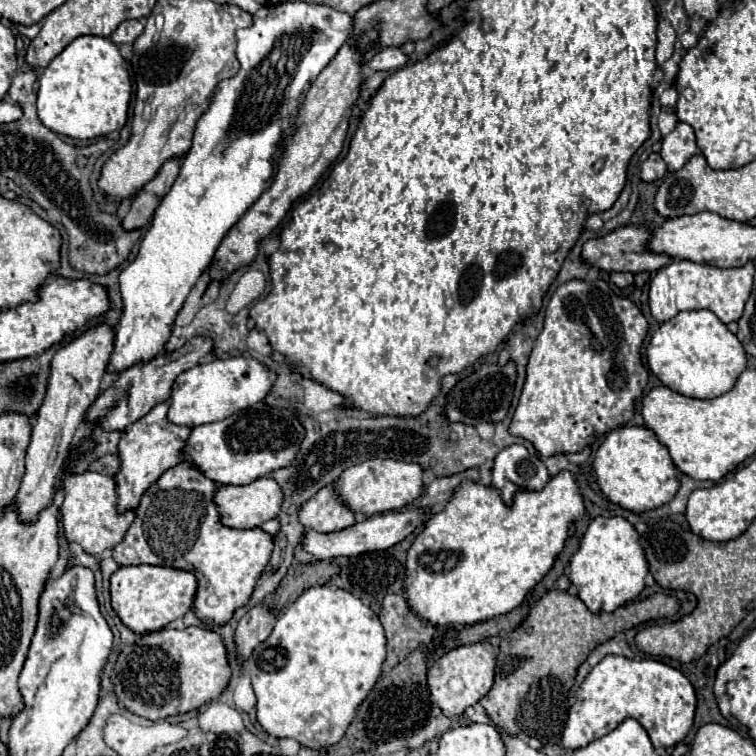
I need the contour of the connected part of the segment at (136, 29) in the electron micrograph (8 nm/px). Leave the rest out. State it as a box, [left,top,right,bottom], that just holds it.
[111,21,143,45]

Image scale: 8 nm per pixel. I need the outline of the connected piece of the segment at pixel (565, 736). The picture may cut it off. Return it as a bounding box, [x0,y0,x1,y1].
[559,655,695,751]

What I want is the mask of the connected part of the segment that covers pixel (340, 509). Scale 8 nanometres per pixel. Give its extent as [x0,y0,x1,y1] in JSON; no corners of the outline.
[299,485,355,533]

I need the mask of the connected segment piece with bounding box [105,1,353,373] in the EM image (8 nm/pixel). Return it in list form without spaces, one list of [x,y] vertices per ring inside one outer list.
[[[305,1],[265,5],[253,15],[251,27],[237,29],[237,59],[241,69],[235,77],[221,81],[213,91],[209,109],[197,121],[193,143],[183,159],[177,181],[157,207],[155,217],[143,235],[135,261],[119,275],[123,315],[117,323],[115,349],[107,363],[107,373],[121,373],[133,365],[149,363],[165,349],[183,301],[187,299],[199,275],[209,267],[219,243],[243,217],[243,213],[261,197],[261,193],[271,187],[277,163],[283,155],[283,141],[295,133],[295,119],[307,97],[309,83],[319,77],[319,73],[337,55],[339,47],[349,39],[351,33],[351,15]]]

